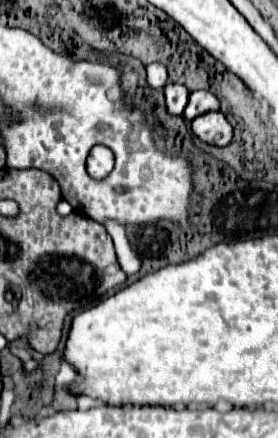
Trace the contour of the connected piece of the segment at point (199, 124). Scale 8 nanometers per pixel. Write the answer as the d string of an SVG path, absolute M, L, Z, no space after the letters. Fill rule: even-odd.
M221 111L205 113L197 119L193 119L191 129L201 141L211 143L211 145L221 147L221 145L229 145L233 141L233 127Z

